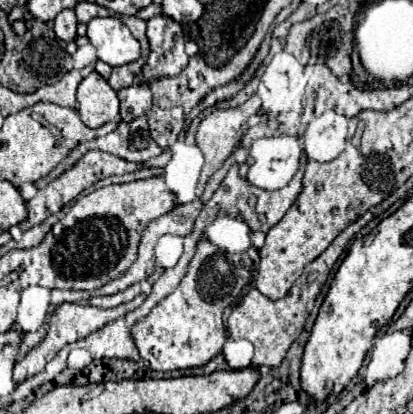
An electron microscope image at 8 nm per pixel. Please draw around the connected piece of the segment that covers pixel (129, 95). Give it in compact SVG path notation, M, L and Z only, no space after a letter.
M134 83L134 85L126 87L126 89L120 89L118 99L120 99L120 117L126 123L142 117L152 107L150 87L140 85L140 83Z

